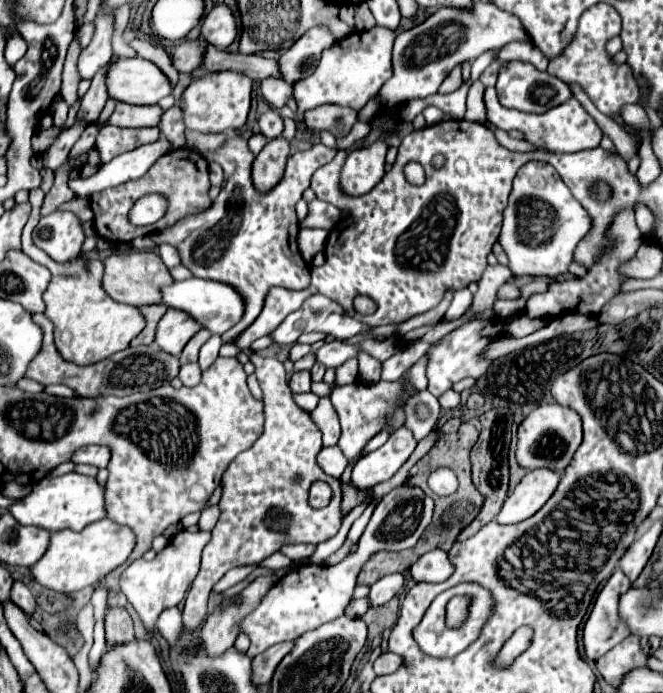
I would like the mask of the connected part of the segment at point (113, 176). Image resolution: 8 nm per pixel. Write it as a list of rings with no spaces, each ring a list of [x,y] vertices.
[[[163,139],[141,145],[133,151],[127,151],[127,153],[115,157],[113,161],[101,165],[101,169],[89,179],[79,179],[79,177],[71,179],[69,187],[77,197],[89,198],[89,193],[97,193],[107,187],[117,187],[119,183],[145,175],[149,165],[153,165],[153,161],[157,161],[169,149],[171,149],[171,145]]]

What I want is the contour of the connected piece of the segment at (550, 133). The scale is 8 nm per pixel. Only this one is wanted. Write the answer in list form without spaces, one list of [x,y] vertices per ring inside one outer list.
[[[495,87],[485,89],[485,105],[487,105],[487,121],[497,125],[503,131],[517,129],[525,133],[525,139],[537,147],[542,147],[553,153],[574,153],[581,150],[598,147],[602,139],[603,131],[595,123],[595,119],[583,109],[583,105],[577,99],[569,99],[567,103],[553,107],[542,114],[523,113],[515,109],[507,109],[499,103]]]

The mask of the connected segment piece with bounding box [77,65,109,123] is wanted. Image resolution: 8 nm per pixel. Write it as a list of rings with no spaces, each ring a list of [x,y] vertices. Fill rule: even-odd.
[[[105,65],[103,69],[97,71],[97,75],[91,79],[91,87],[89,91],[83,95],[81,99],[81,109],[77,113],[79,119],[87,121],[87,123],[95,123],[99,119],[99,113],[107,101],[107,87],[105,87],[105,77],[107,77],[107,67]]]

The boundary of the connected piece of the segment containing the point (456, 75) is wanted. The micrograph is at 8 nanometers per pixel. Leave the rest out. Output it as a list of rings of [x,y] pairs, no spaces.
[[[455,67],[449,75],[447,75],[447,79],[443,81],[443,85],[441,85],[441,93],[451,93],[451,91],[455,91],[459,85],[463,83],[463,77],[461,77],[461,67]]]

